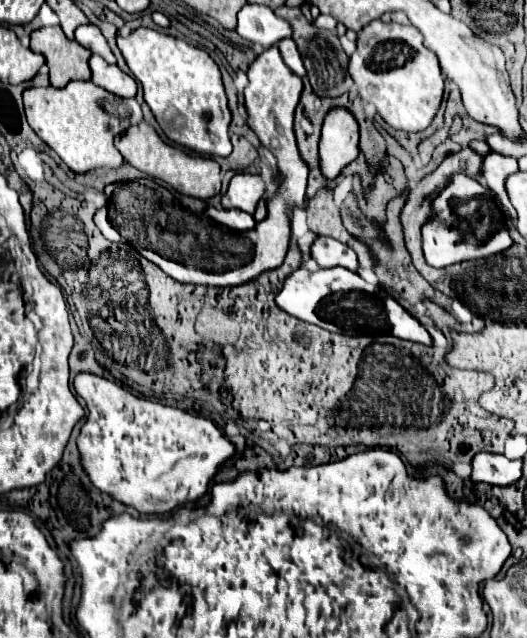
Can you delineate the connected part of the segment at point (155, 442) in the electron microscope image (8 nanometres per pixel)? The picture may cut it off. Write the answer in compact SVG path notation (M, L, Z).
M92 373L76 375L74 387L76 393L84 397L88 409L88 419L78 435L78 451L90 481L102 493L132 505L140 513L166 513L180 503L196 501L206 493L208 481L216 475L220 463L234 455L234 445L208 418L162 405L158 401L136 397L124 387Z

